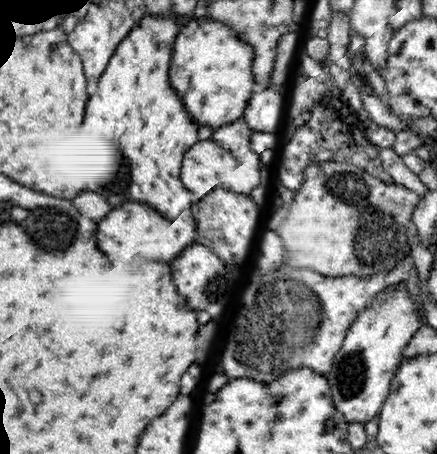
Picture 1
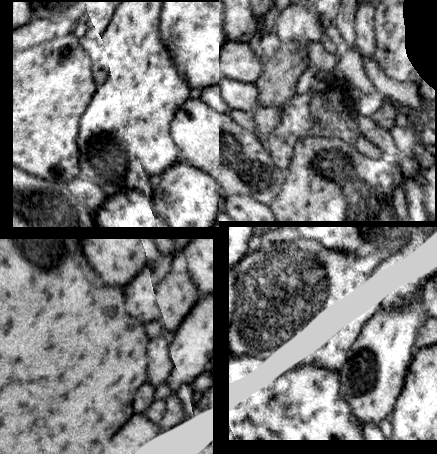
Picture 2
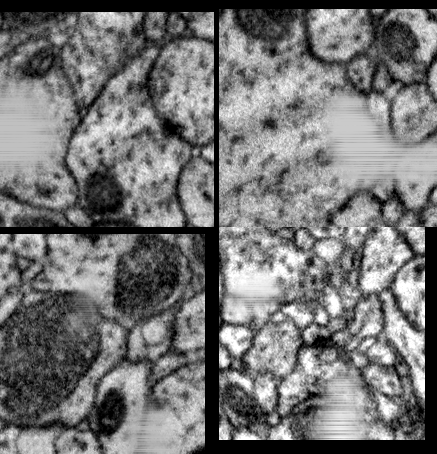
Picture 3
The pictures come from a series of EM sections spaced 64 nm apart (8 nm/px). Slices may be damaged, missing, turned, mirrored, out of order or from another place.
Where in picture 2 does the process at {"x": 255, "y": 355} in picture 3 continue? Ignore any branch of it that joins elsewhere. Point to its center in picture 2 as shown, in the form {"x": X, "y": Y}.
{"x": 277, "y": 84}

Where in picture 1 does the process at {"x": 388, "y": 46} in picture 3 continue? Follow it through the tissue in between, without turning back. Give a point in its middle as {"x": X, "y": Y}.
{"x": 228, "y": 223}

